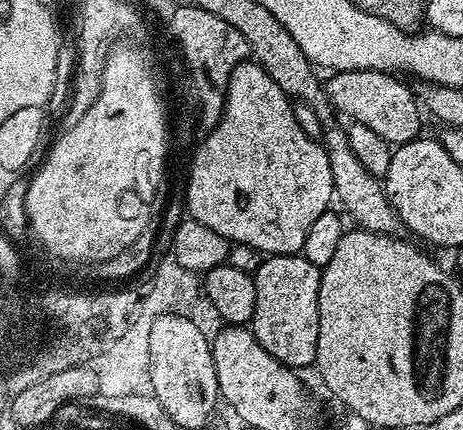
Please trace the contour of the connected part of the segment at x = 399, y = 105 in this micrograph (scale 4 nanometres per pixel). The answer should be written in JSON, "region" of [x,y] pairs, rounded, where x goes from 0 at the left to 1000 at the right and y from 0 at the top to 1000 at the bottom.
{"region":[[[762,163],[760,167],[715,167],[704,179],[702,202],[711,237],[734,272],[752,270],[752,281],[797,293],[797,302],[823,312],[838,335],[860,340],[898,323],[905,307],[905,260],[909,242],[898,216],[868,195],[860,174],[814,163]]]}

